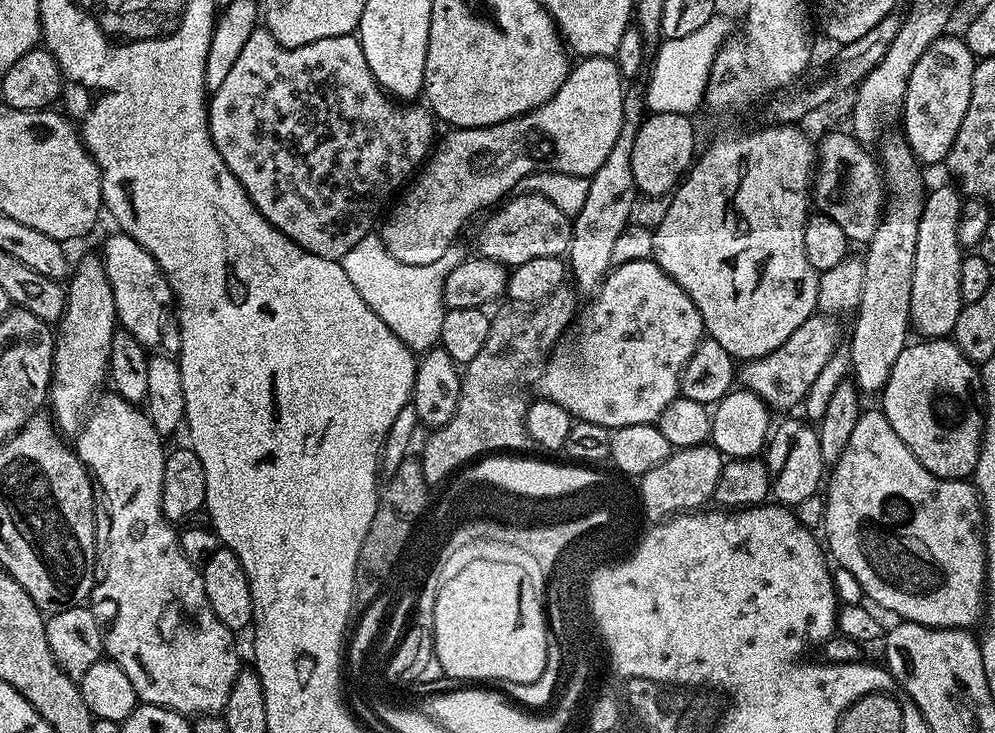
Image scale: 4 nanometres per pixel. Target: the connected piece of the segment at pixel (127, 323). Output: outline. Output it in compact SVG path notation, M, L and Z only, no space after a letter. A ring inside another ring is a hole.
M114 232L100 250L100 257L114 292L119 325L138 338L145 349L165 355L179 353L181 336L175 296L153 256L128 235Z

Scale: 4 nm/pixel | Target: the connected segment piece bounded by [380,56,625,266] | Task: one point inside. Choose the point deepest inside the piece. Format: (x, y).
(572, 133)

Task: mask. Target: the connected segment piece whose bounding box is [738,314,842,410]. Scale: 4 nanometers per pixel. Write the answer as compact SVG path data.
M814 314L806 318L806 322L802 322L802 326L798 326L798 330L794 330L782 346L778 346L778 350L757 360L741 363L738 368L739 383L744 383L749 393L758 394L769 409L803 405L814 380L841 347L840 328L836 322L835 315Z

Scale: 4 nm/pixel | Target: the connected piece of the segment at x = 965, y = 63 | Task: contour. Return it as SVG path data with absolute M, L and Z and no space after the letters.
M951 34L939 36L937 40L930 42L930 46L926 46L926 54L922 54L918 62L914 62L914 70L910 70L910 78L906 82L902 135L921 165L943 165L947 161L950 146L954 146L954 138L958 138L958 126L962 126L962 118L966 118L966 106L970 106L970 90L977 63L977 57L969 50L968 43L959 35L951 36Z

